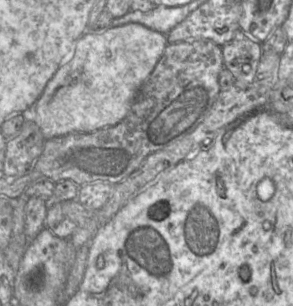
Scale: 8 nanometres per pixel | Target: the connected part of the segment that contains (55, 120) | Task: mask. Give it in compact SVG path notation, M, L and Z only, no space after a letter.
M140 23L108 27L105 31L95 33L86 32L77 43L73 56L49 80L36 101L34 120L45 140L71 133L93 132L123 120L167 45L166 35Z

